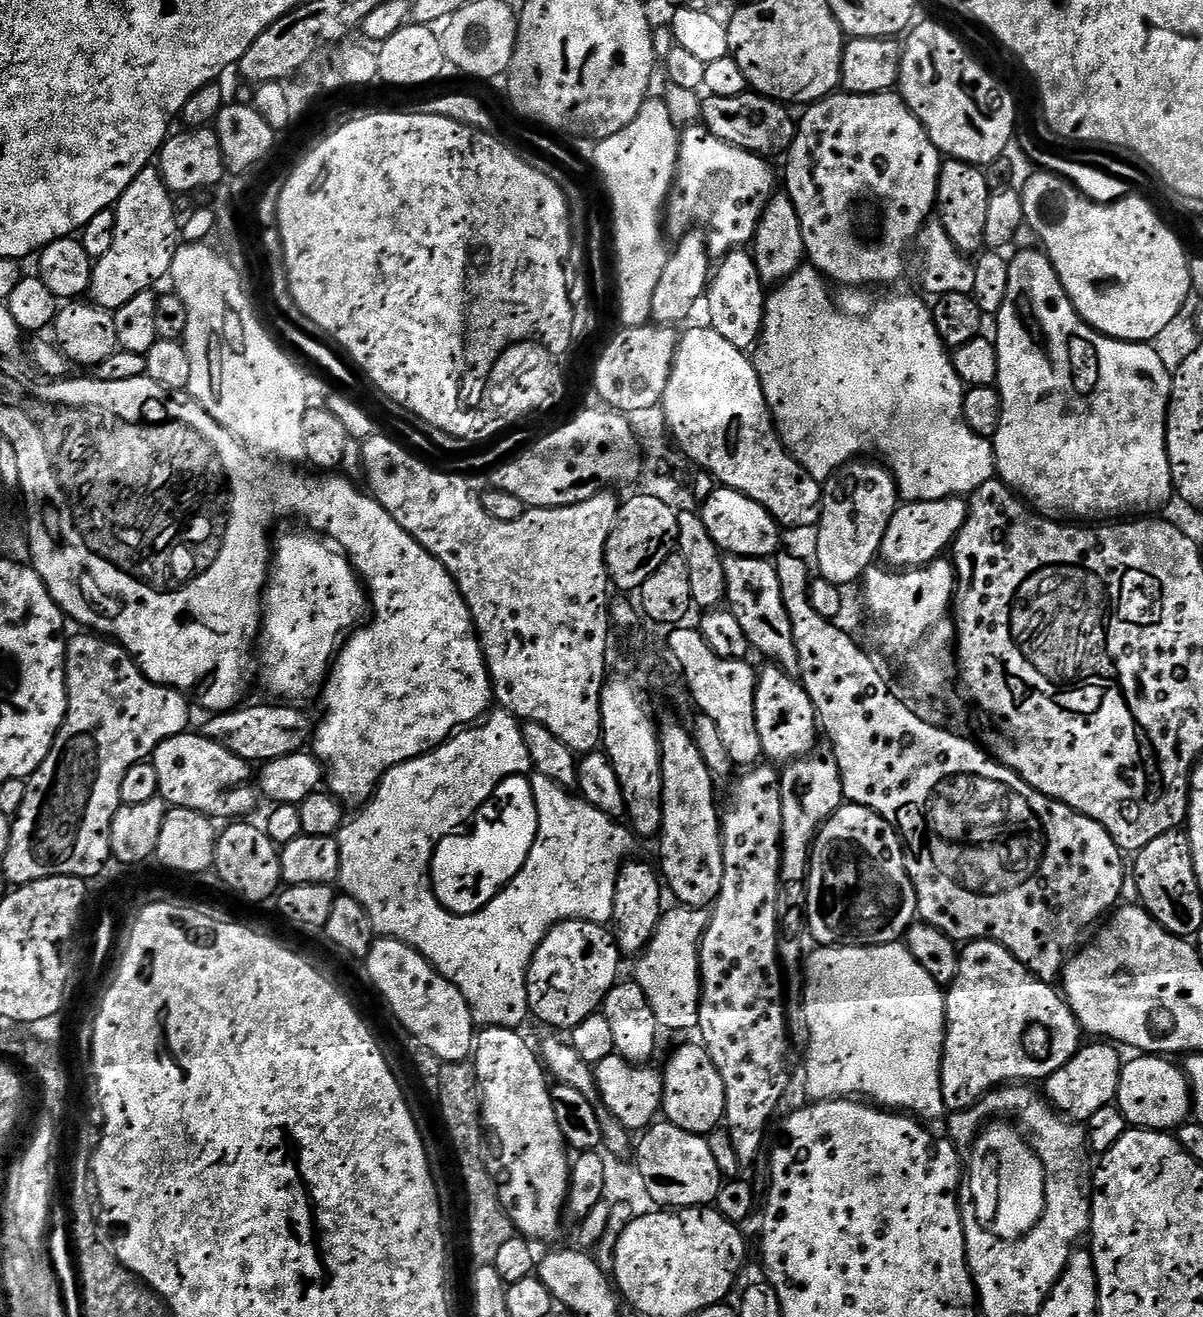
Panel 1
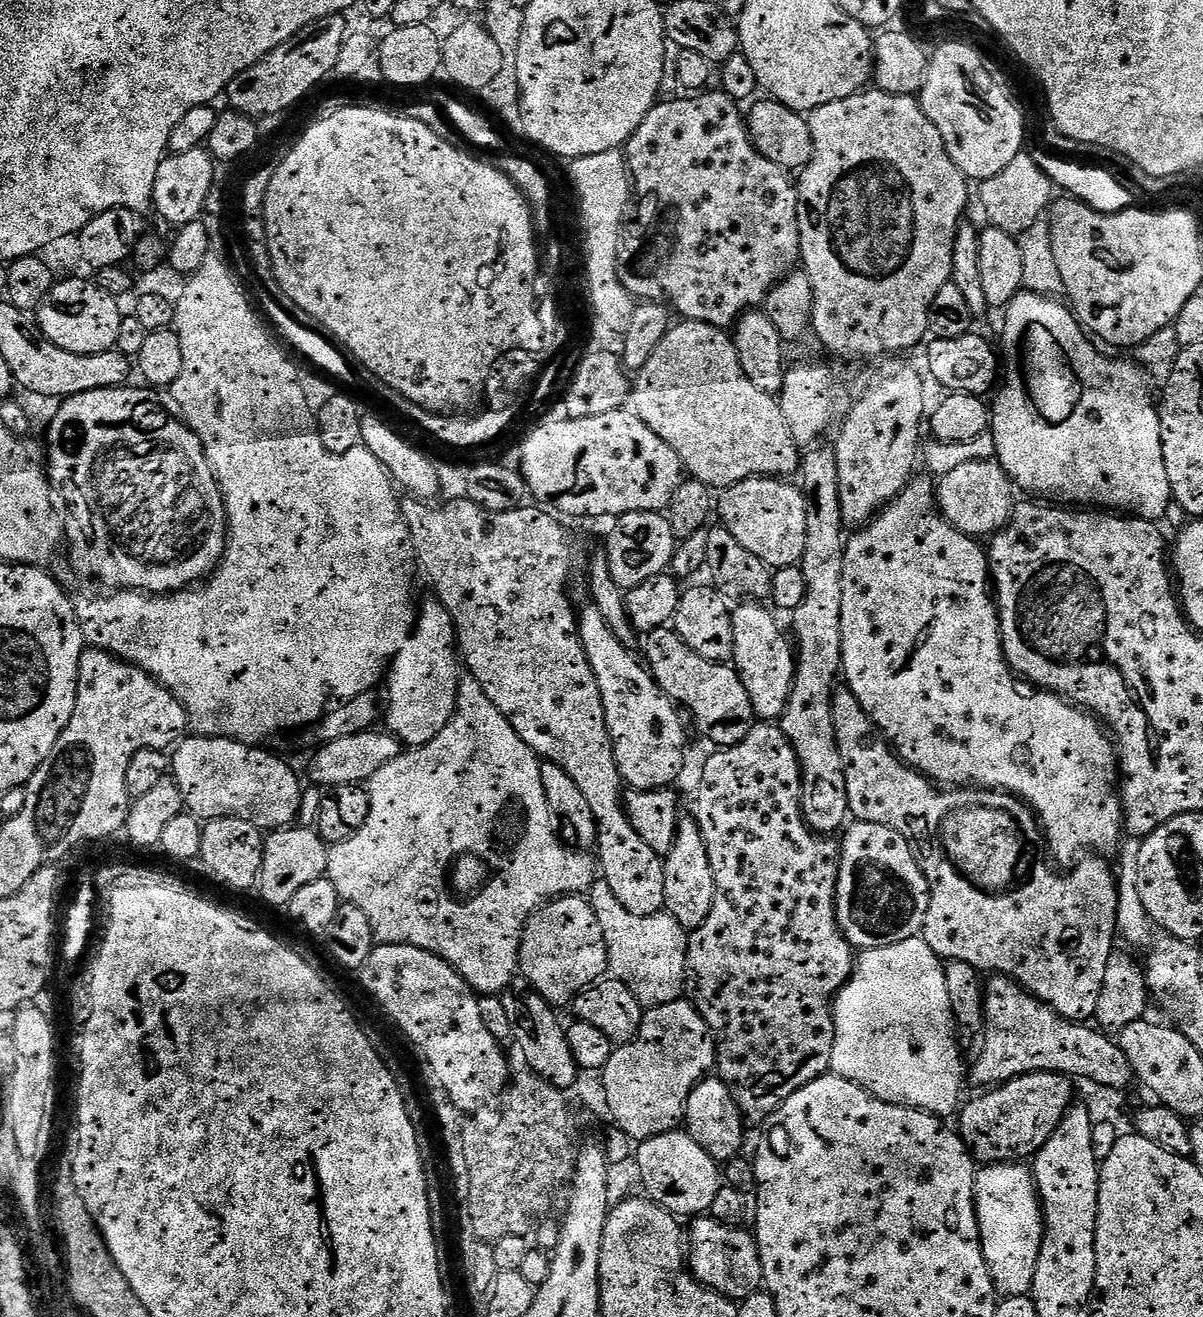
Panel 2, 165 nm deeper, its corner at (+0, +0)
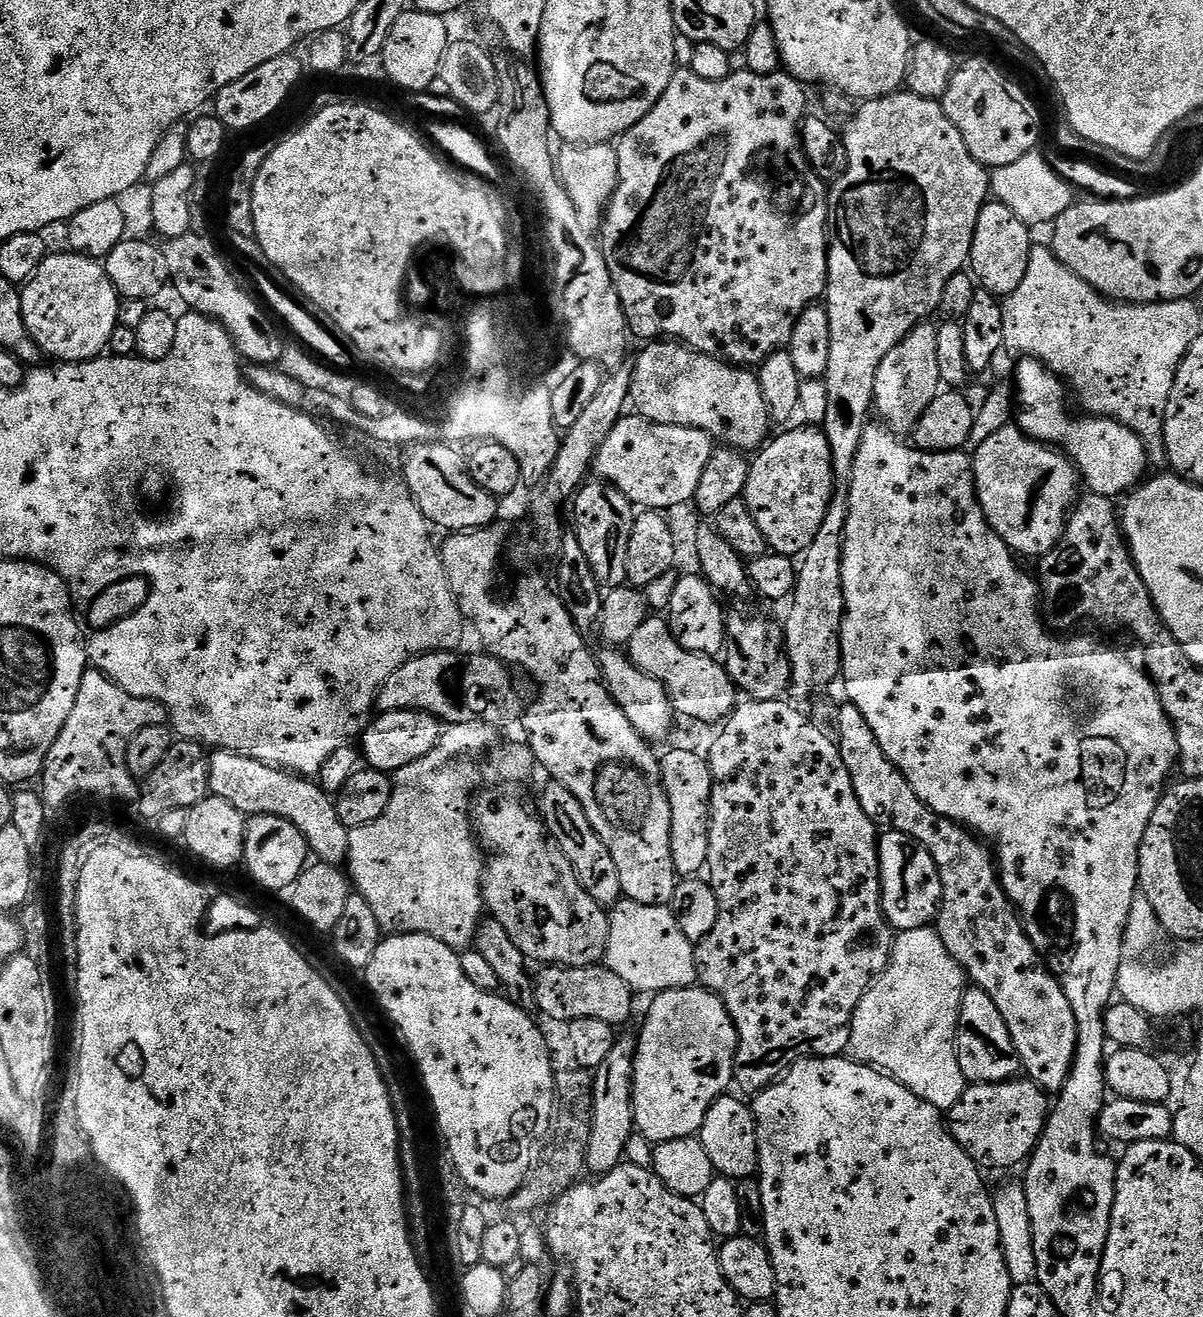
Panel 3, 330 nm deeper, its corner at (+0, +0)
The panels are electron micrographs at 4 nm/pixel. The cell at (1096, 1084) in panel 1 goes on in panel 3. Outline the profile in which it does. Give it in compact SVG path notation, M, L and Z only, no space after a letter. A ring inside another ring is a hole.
M1013 1078L1000 1084L968 1084L962 1098L958 1098L954 1107L947 1109L946 1123L958 1146L962 1146L962 1150L966 1150L966 1154L970 1154L972 1161L979 1164L981 1169L1012 1168L1015 1164L1023 1165L1036 1151L1049 1111L1049 1097L1033 1080Z

